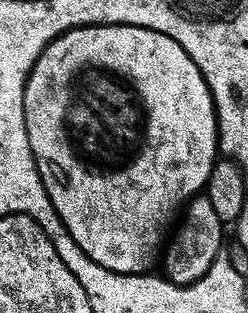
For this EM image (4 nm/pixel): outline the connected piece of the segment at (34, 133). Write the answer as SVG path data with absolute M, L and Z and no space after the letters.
M81 25L49 42L45 51L41 51L33 63L27 82L23 85L23 115L25 131L29 137L28 147L33 151L41 183L79 251L109 273L146 274L150 270L147 268L154 261L156 264L160 256L160 246L172 228L171 220L175 216L178 218L187 202L206 186L217 160L219 127L215 123L215 104L197 63L193 63L193 59L189 59L189 55L185 55L182 47L169 39L169 35L161 35L152 29L136 25Z

